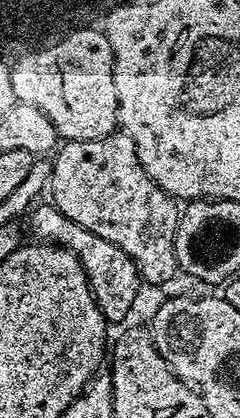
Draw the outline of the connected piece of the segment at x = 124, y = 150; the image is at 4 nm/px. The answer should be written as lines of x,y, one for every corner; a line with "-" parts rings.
126,132
92,142
64,141
55,158
55,179
50,201
73,224
81,224
93,236
109,240
139,265
144,283
163,286
180,273
175,237
181,217
176,199
161,189
145,172
137,148

